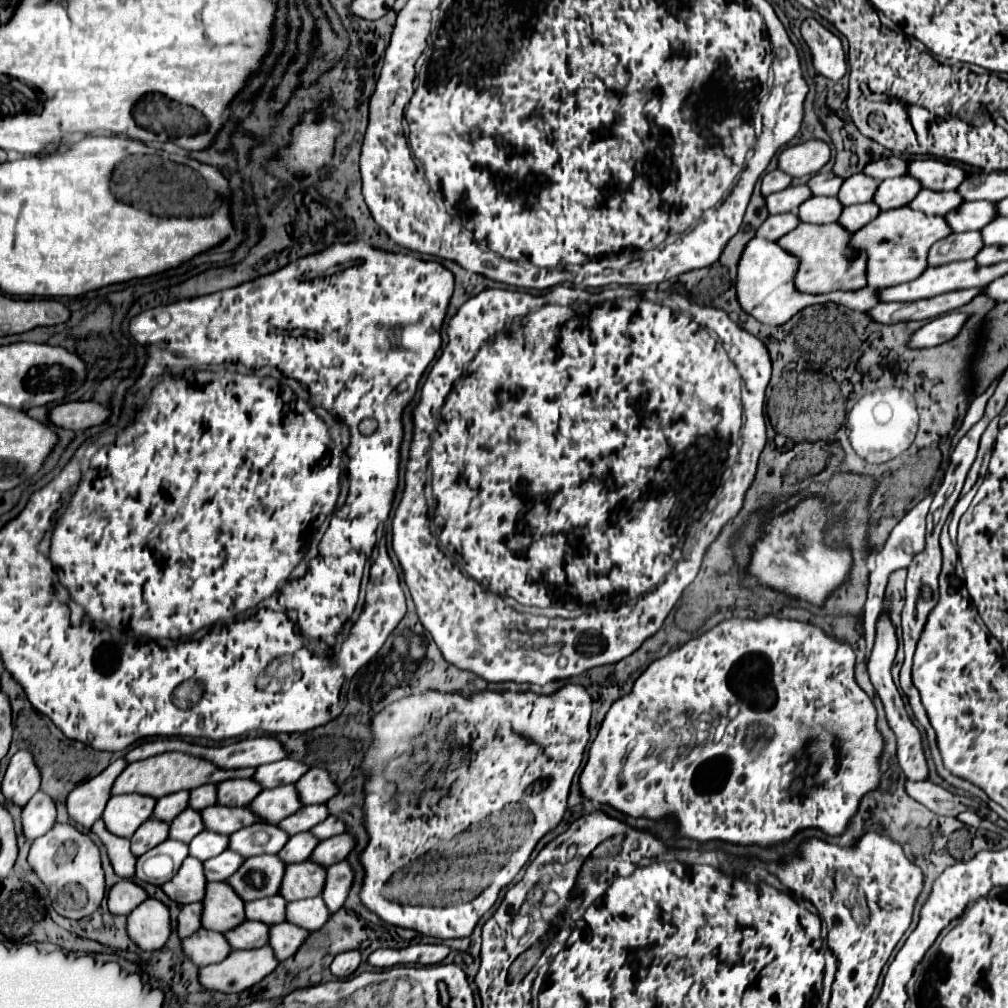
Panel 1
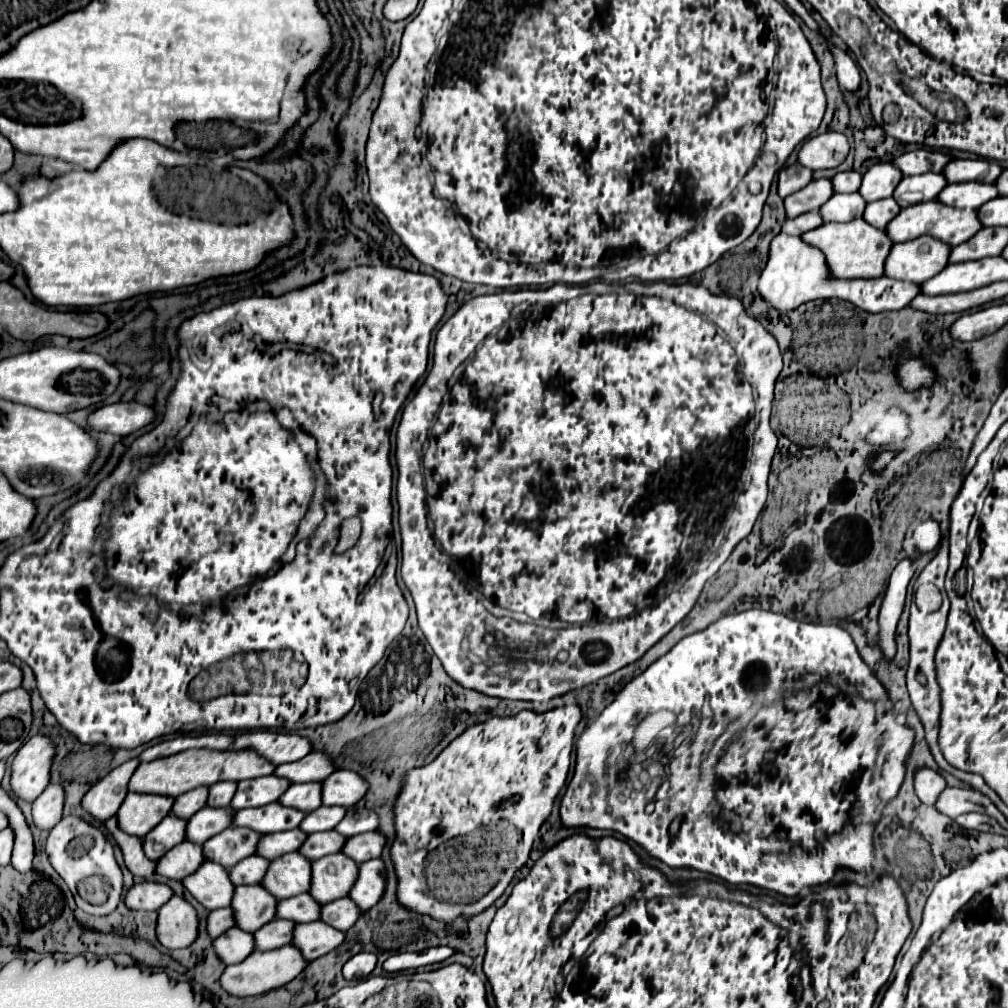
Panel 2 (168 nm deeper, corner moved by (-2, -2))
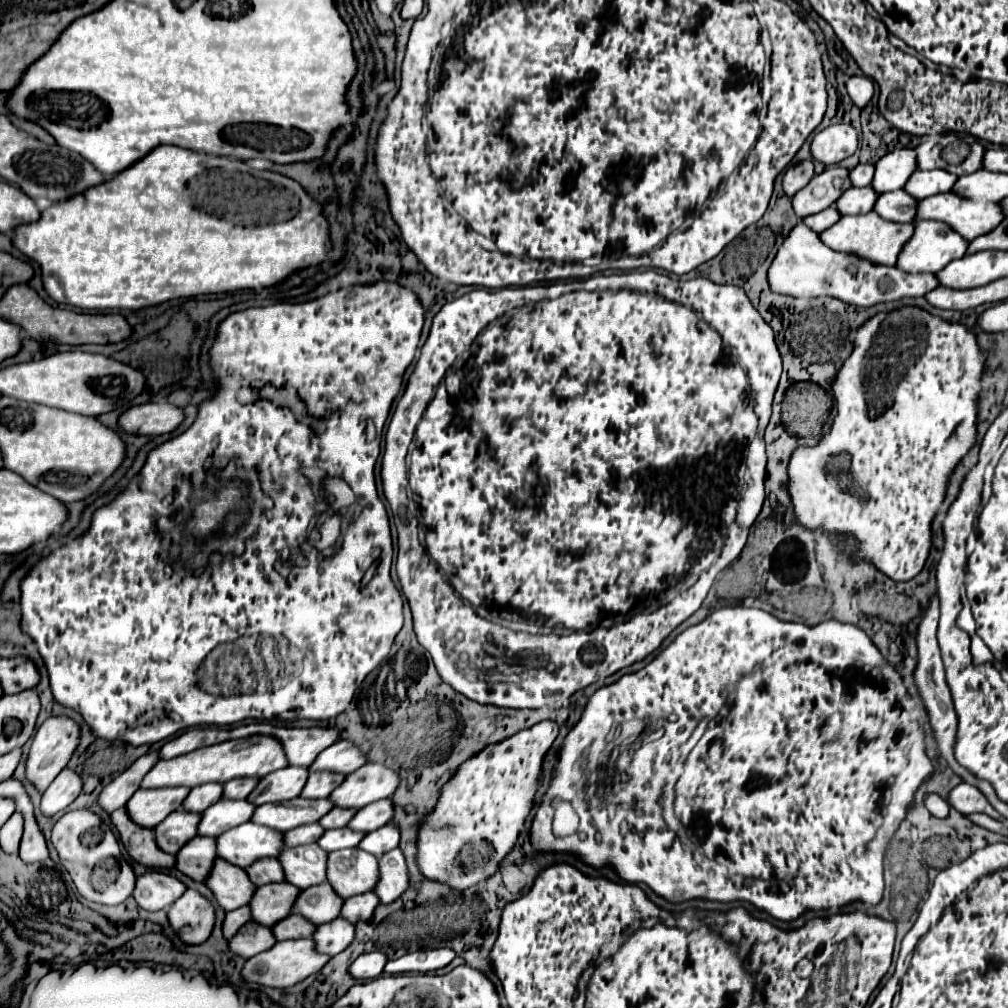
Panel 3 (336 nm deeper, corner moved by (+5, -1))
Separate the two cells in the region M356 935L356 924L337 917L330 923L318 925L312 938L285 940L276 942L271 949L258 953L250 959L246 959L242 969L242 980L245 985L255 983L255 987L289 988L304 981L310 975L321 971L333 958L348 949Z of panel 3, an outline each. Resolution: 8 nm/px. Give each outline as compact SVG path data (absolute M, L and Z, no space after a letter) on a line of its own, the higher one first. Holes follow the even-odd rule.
M337 917L330 923L318 925L312 940L317 952L333 956L348 949L356 935L356 924Z
M312 938L280 941L268 951L246 959L242 969L242 980L247 986L249 983L255 983L255 987L289 988L321 971L331 959L330 955L317 952Z

